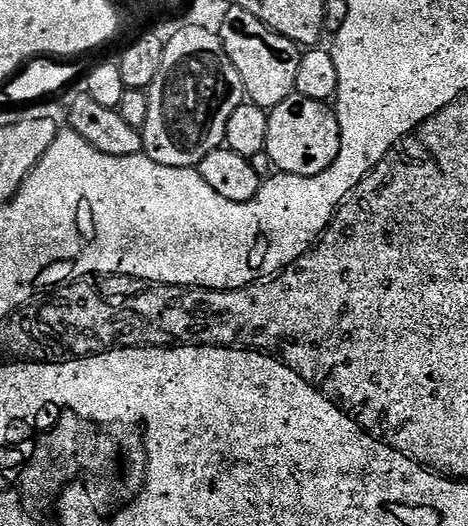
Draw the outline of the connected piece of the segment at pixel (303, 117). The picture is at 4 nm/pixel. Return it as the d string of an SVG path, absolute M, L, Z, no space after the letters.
M292 95L284 98L276 107L268 112L268 138L266 139L266 152L278 168L279 173L288 176L319 176L334 165L342 149L342 122L338 113L327 101L316 98L304 98Z

